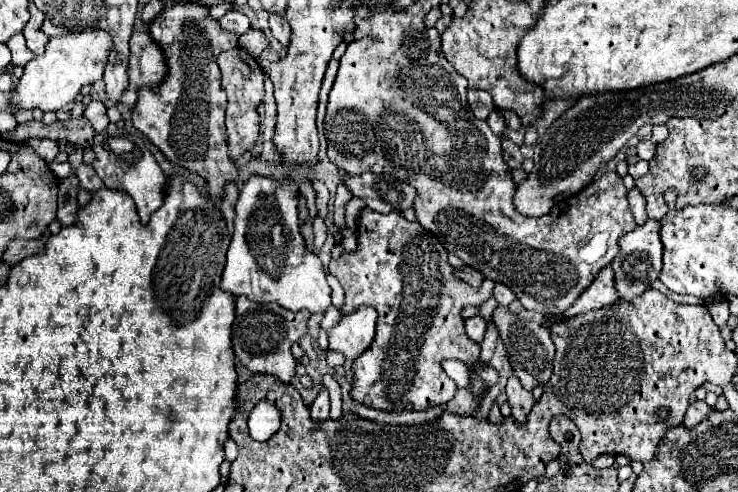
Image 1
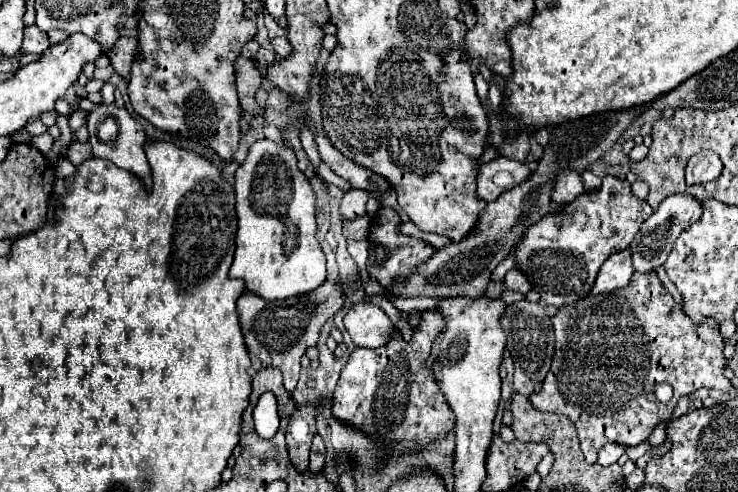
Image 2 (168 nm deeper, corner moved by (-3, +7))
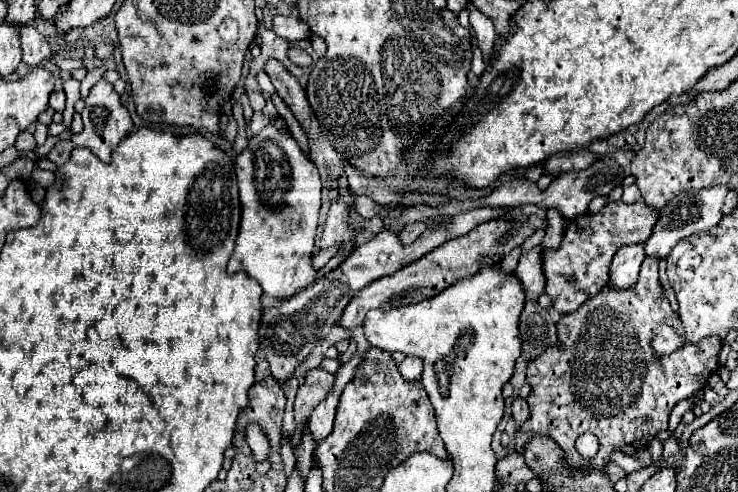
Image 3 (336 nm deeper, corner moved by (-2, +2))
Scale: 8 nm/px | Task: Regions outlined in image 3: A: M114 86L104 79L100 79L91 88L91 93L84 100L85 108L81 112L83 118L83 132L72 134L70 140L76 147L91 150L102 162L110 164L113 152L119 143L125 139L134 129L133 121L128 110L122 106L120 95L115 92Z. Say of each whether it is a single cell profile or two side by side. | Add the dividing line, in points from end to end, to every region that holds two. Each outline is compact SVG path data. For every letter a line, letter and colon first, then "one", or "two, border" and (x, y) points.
A: one

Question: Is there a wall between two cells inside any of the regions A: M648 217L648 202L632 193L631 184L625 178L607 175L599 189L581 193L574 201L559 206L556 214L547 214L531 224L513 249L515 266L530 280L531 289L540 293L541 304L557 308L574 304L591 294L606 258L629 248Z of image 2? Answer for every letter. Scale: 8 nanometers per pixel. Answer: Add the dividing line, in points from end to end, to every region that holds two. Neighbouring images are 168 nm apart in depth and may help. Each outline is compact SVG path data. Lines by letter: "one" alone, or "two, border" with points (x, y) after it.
A: one

